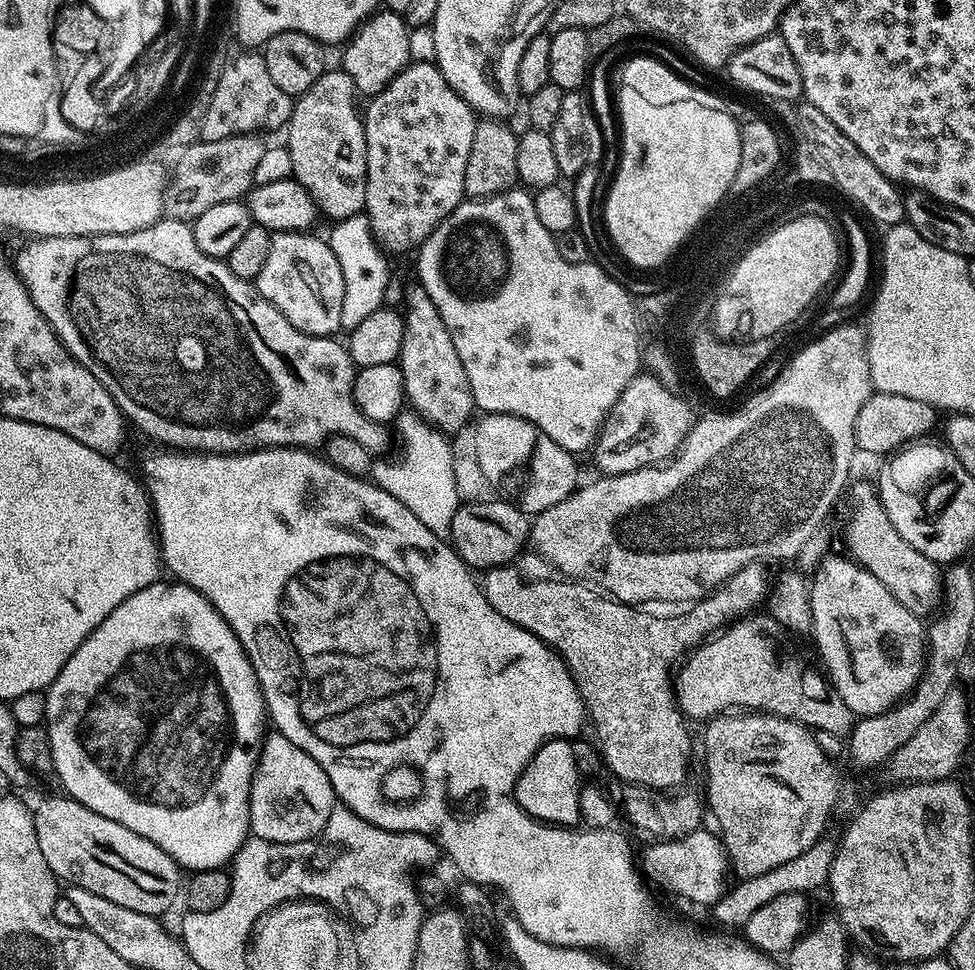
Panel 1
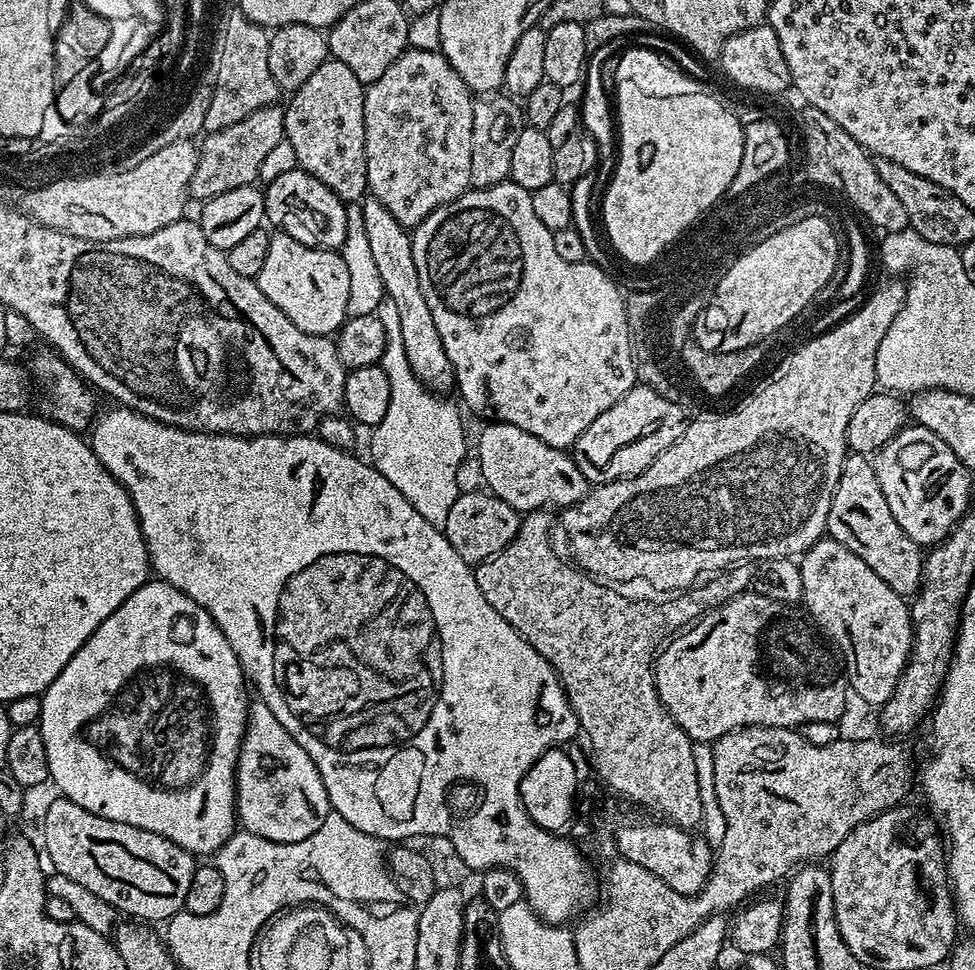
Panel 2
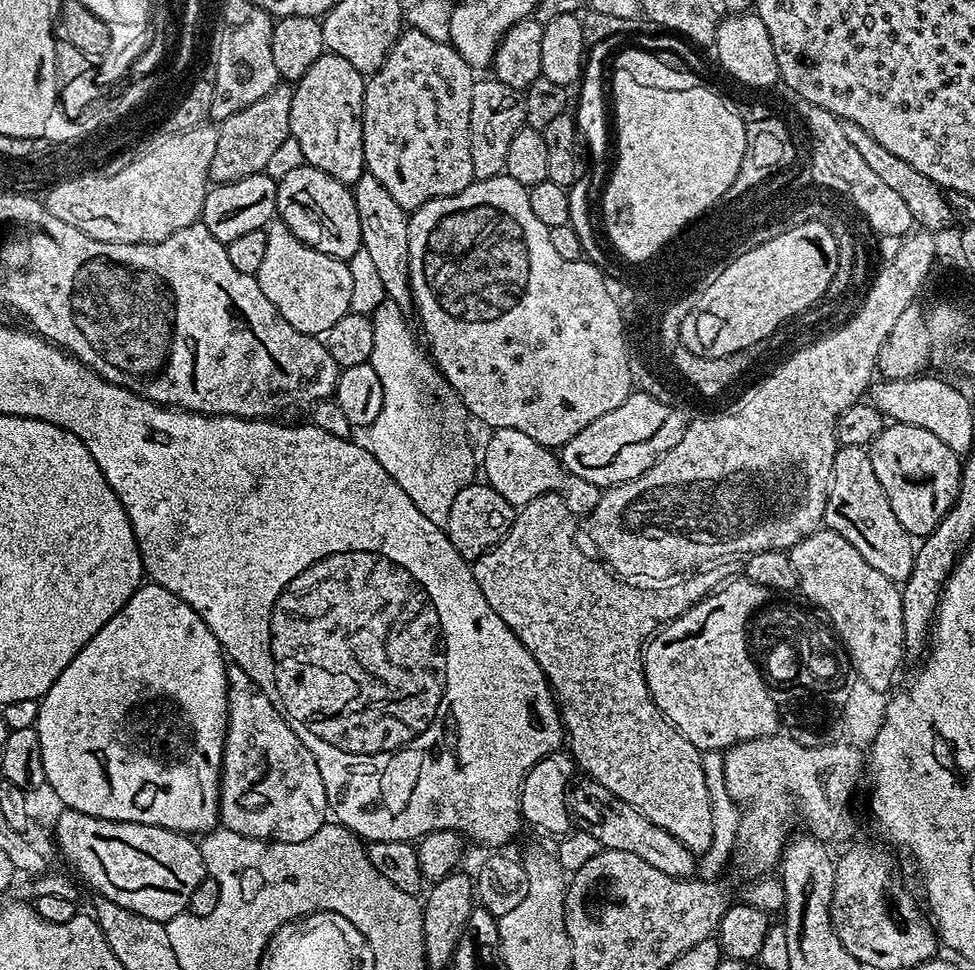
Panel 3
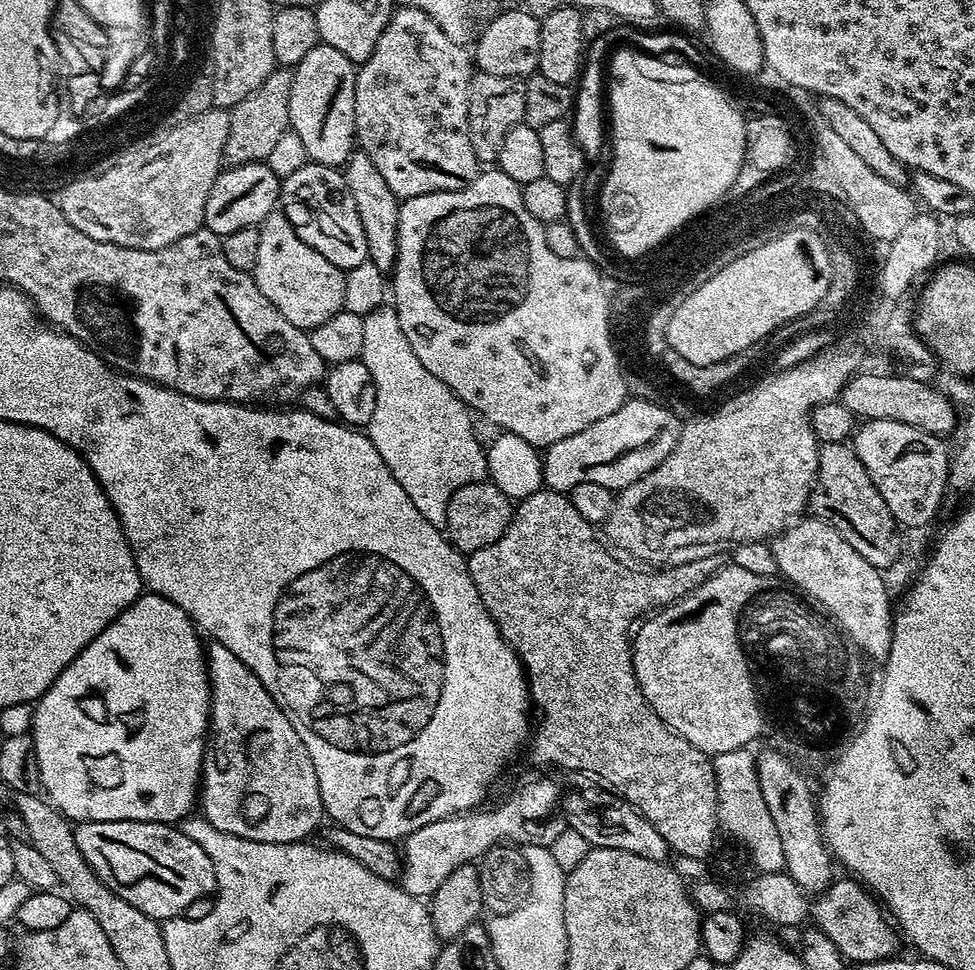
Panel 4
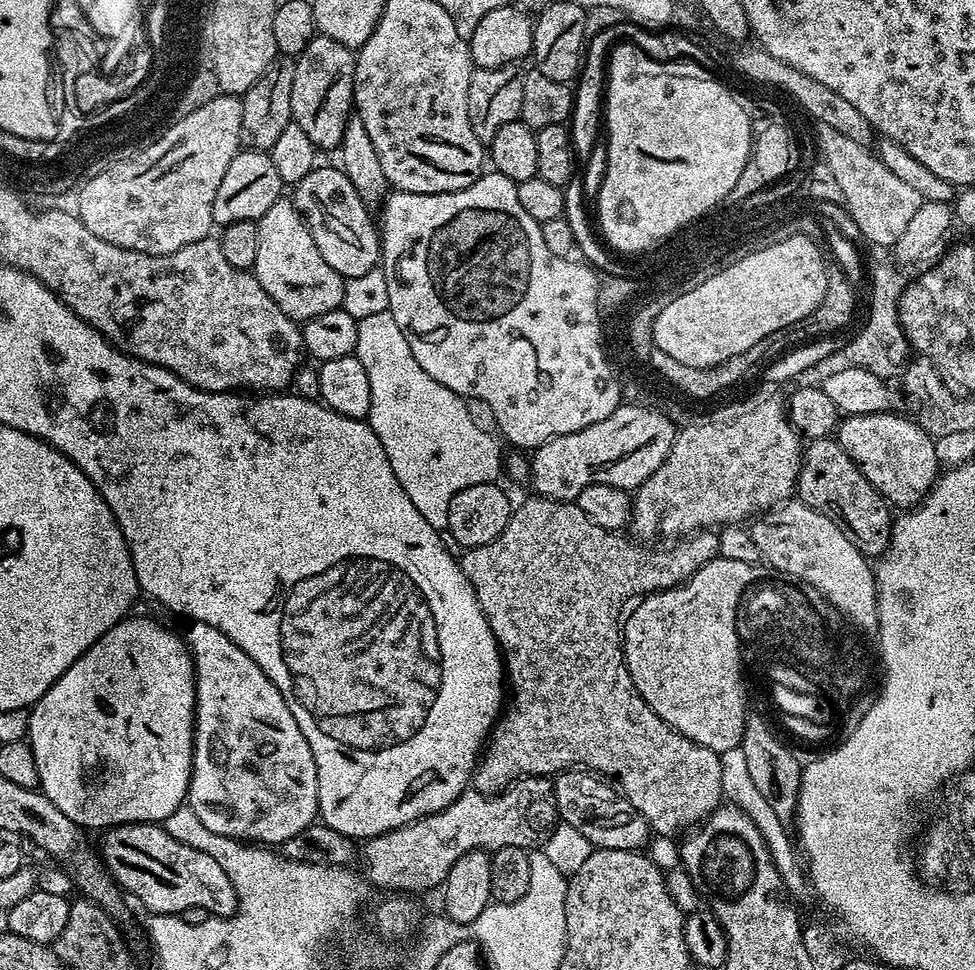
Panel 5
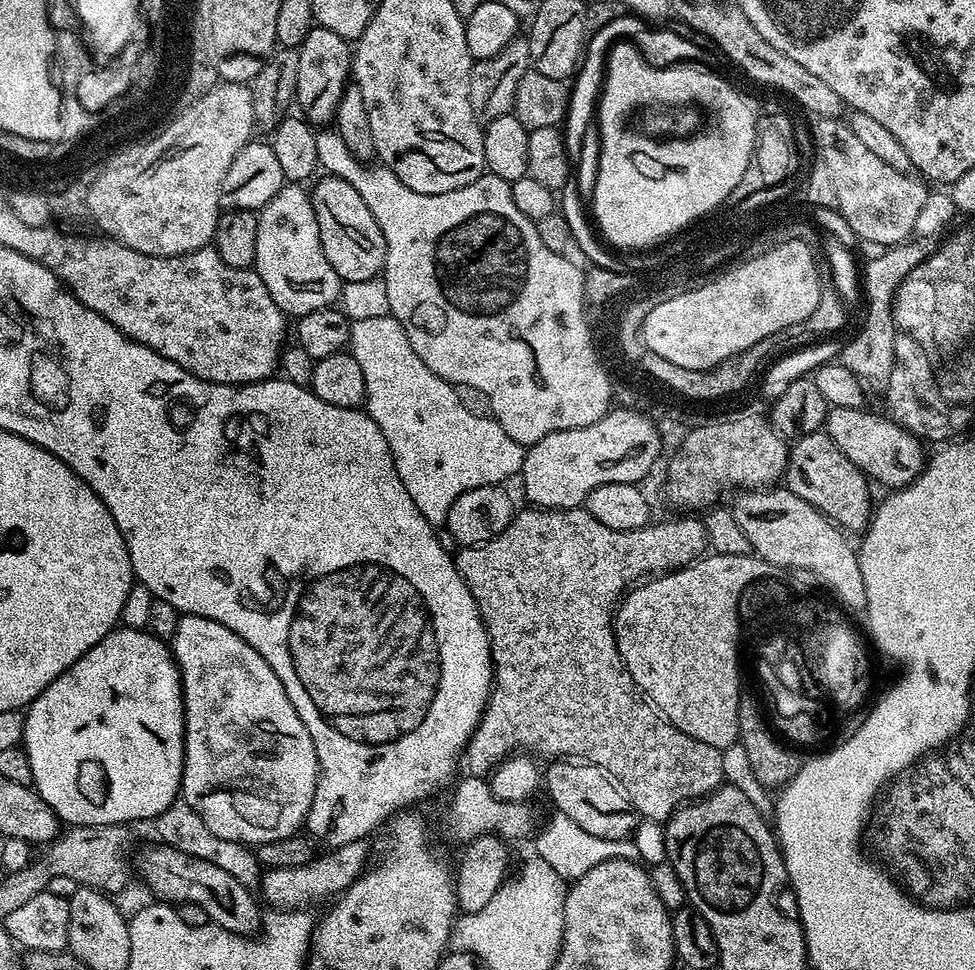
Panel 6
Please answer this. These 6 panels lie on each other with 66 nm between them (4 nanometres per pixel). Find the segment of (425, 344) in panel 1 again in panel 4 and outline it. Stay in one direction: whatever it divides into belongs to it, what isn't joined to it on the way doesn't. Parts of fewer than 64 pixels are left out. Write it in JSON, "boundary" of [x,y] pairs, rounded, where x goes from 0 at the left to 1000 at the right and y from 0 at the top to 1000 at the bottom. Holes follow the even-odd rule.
{"boundary":[[[365,155],[352,170],[351,176],[355,184],[355,192],[359,192],[359,200],[363,204],[363,212],[367,216],[367,225],[371,225],[371,237],[375,241],[375,254],[377,255],[377,268],[392,281],[401,281],[406,274],[406,246],[408,245],[408,229],[410,228],[411,207],[396,192],[396,184],[379,167],[374,157]]]}

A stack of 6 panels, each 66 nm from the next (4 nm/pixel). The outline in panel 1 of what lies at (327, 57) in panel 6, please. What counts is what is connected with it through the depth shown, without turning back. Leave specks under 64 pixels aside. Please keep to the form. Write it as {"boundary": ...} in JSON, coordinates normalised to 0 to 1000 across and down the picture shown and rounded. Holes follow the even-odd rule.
{"boundary":[[[333,72],[301,106],[299,120],[295,123],[293,137],[295,145],[293,152],[299,164],[299,181],[312,191],[319,199],[325,213],[334,222],[342,223],[342,228],[359,225],[374,218],[375,188],[377,187],[377,172],[375,171],[375,142],[373,141],[373,126],[370,112],[365,112],[367,96],[359,76],[351,72]]]}

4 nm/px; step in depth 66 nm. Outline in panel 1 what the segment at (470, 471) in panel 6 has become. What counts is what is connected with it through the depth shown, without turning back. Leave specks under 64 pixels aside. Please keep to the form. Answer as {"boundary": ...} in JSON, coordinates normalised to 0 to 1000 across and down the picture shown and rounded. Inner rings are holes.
{"boundary":[[[426,423],[411,424],[404,434],[404,449],[410,453],[410,463],[395,474],[383,473],[382,498],[404,509],[447,553],[458,554],[464,546],[466,530],[474,519],[472,503],[468,500],[468,482],[464,479],[464,458],[446,437],[440,436]]]}

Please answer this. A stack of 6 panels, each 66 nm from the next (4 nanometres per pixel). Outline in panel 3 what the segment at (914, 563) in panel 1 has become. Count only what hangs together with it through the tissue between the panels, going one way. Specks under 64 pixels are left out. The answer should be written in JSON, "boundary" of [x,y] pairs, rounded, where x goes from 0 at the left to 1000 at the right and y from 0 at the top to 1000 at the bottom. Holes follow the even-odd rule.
{"boundary":[[[868,458],[858,461],[853,480],[853,492],[849,498],[845,540],[853,548],[864,551],[896,588],[909,592],[909,596],[920,600],[931,597],[937,584],[939,565],[936,554],[917,534],[917,526],[905,505],[905,497],[896,489],[896,480],[890,471],[891,463],[881,458]]]}

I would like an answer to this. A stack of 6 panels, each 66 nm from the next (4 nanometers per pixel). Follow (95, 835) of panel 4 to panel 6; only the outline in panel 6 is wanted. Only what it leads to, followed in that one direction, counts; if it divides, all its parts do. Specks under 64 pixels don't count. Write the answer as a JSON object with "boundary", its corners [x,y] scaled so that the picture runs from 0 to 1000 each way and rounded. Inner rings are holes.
{"boundary":[[[167,868],[159,869],[146,875],[144,879],[138,879],[137,899],[152,910],[152,915],[160,923],[157,925],[161,929],[177,934],[202,932],[207,934],[207,938],[211,938],[213,947],[218,953],[245,965],[266,962],[269,956],[269,939],[263,934],[264,925],[255,912],[240,905],[240,901],[228,897],[228,893],[219,893],[219,889],[187,880],[187,876],[178,876]]]}

